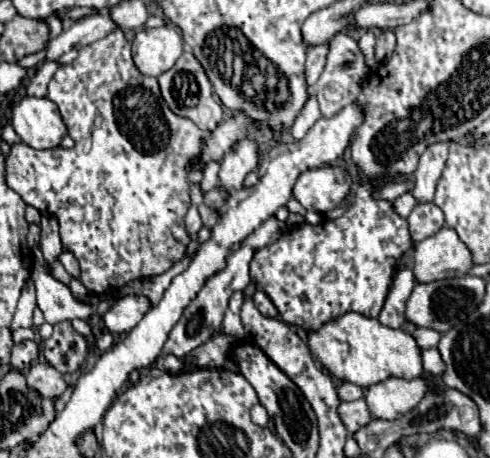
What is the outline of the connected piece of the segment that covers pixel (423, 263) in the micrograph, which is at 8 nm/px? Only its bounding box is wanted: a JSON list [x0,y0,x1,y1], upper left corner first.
[413,228,471,282]

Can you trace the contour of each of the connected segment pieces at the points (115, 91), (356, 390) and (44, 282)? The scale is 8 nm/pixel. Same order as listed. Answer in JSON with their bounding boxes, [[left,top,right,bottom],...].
[[5,28,211,294],[337,382,363,400],[31,256,95,324]]

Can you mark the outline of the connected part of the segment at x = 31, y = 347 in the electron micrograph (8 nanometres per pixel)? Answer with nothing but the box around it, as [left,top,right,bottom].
[11,340,39,372]

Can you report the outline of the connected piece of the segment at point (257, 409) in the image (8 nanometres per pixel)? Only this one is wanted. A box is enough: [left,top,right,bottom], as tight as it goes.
[251,404,269,426]

